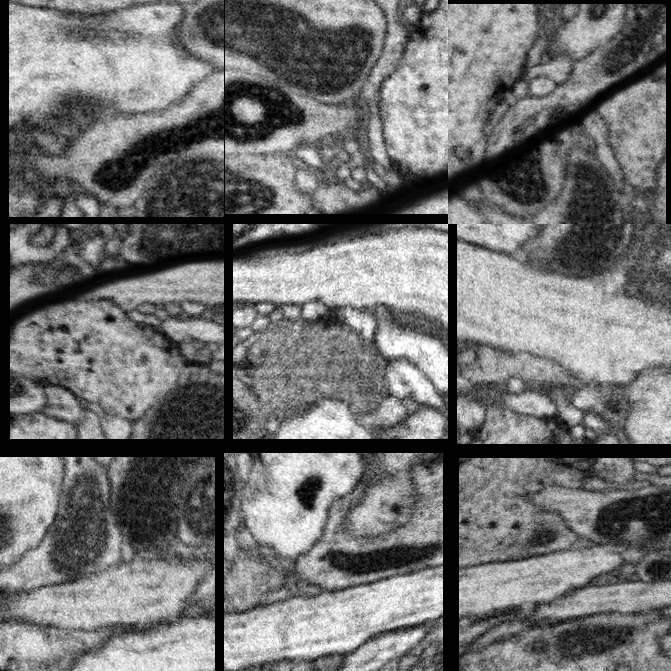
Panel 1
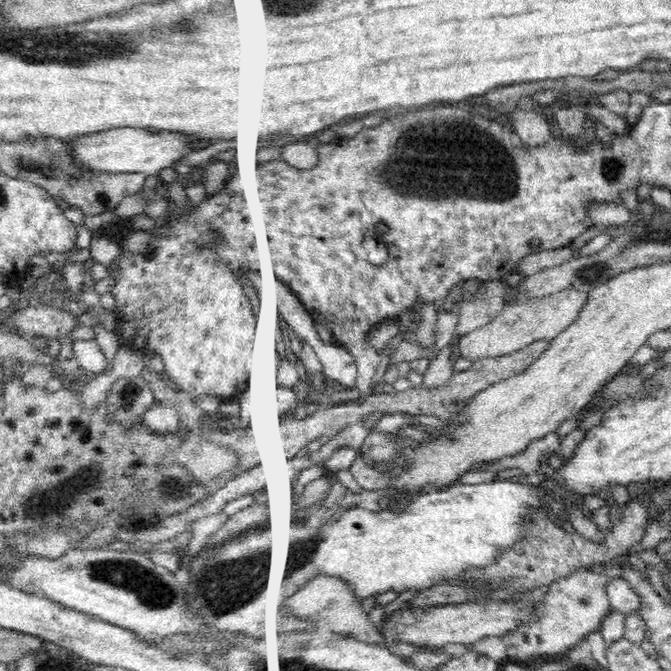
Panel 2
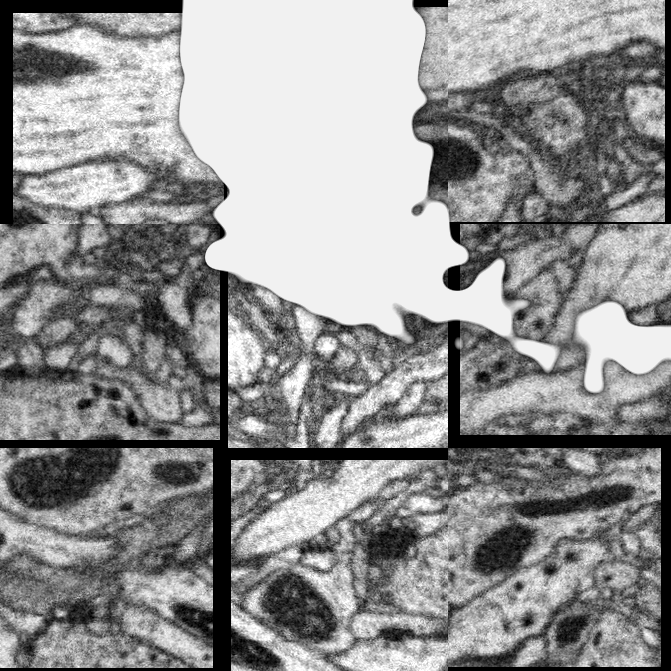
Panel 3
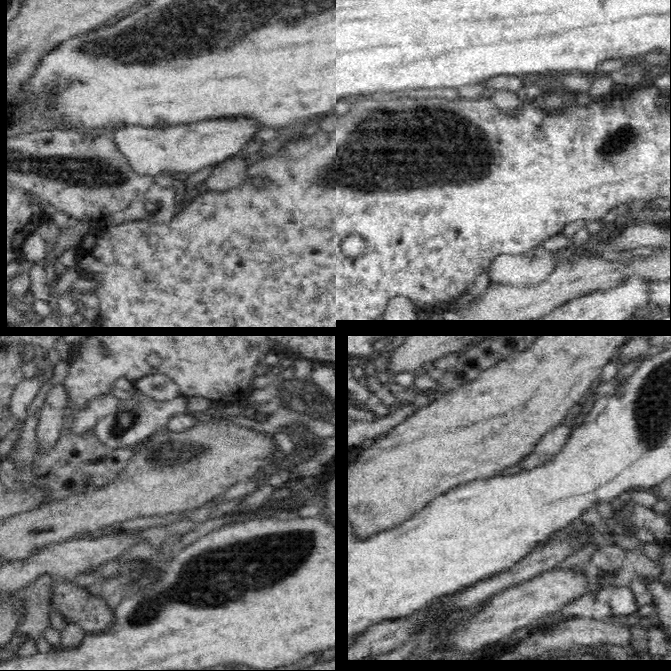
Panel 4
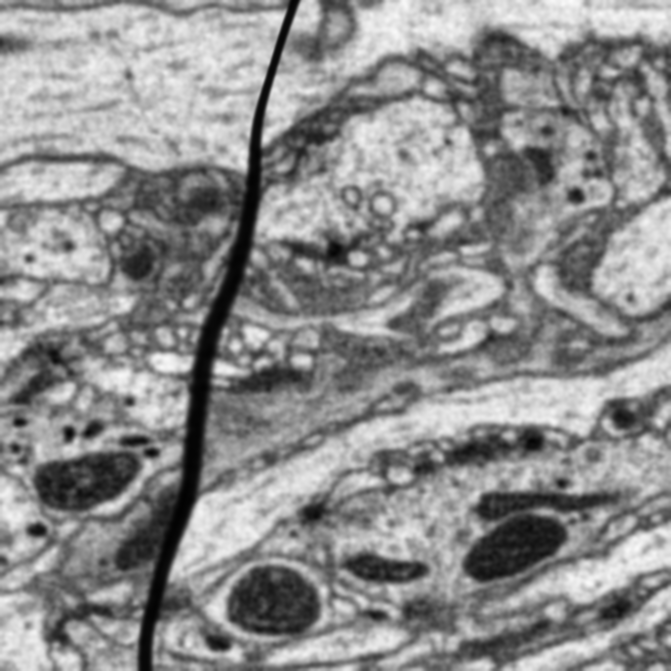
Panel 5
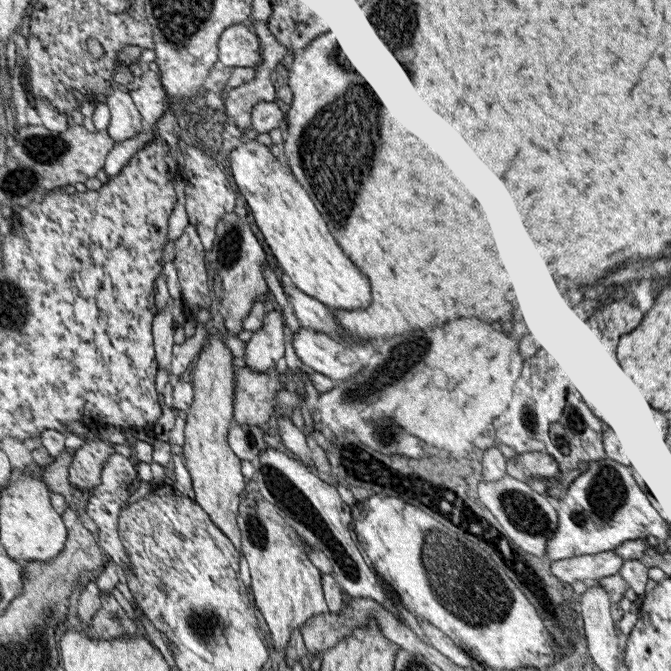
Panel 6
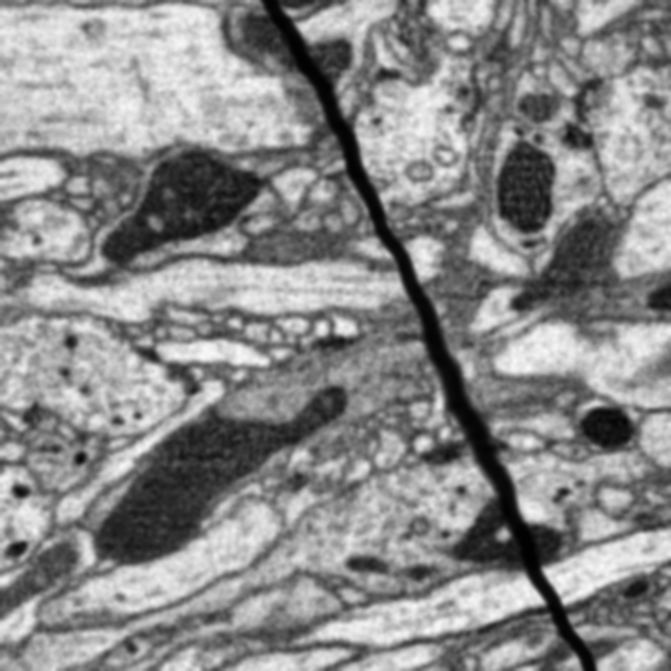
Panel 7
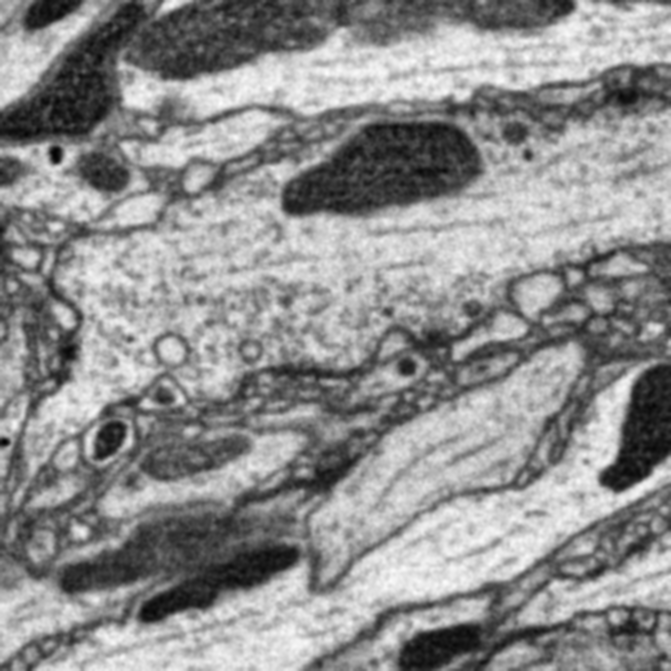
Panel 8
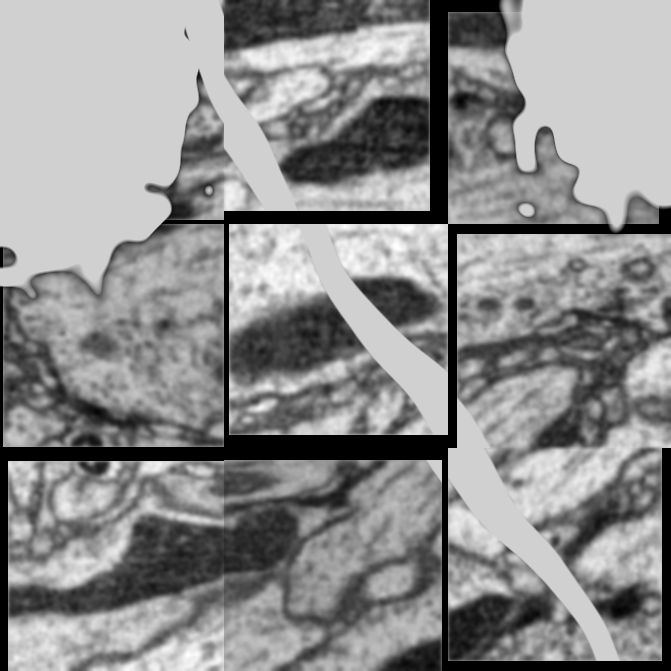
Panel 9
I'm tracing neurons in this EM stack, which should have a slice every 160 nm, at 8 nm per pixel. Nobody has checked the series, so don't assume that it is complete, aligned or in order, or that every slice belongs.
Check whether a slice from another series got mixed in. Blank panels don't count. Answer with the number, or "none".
6

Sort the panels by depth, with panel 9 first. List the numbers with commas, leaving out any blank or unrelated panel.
9, 8, 4, 2, 3, 5, 7, 1

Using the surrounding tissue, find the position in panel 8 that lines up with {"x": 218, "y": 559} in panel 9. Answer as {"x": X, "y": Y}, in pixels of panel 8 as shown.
{"x": 214, "y": 547}

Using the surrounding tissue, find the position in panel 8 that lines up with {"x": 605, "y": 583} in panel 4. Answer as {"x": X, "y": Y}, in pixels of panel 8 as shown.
{"x": 593, "y": 594}

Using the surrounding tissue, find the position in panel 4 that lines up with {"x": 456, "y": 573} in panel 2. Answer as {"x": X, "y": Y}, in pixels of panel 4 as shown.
{"x": 447, "y": 578}

